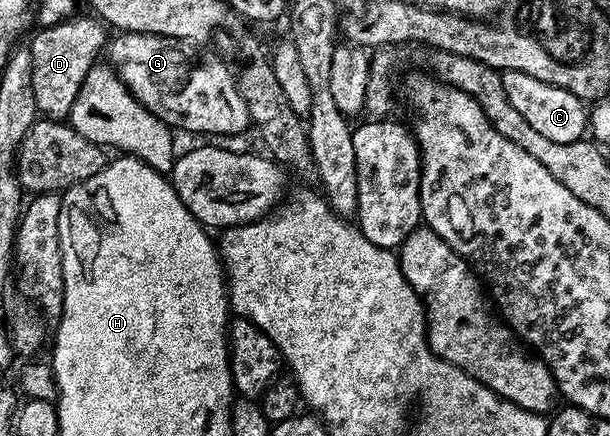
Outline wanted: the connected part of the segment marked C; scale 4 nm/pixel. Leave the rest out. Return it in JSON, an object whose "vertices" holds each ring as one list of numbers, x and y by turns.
{"vertices":[[526,68,504,70,501,75,508,104,512,104,512,108,516,108,516,112,536,128,536,132,541,132,547,140,556,140,556,144,583,141,585,134,582,133,588,130,588,106,583,99]]}

